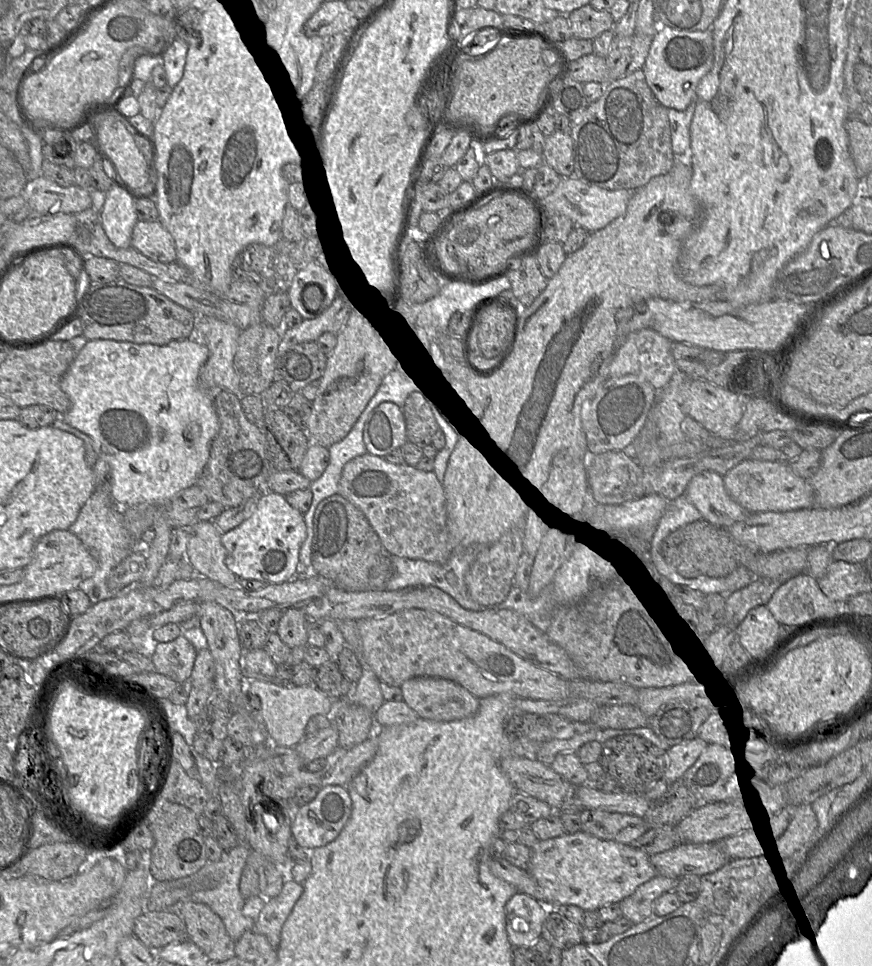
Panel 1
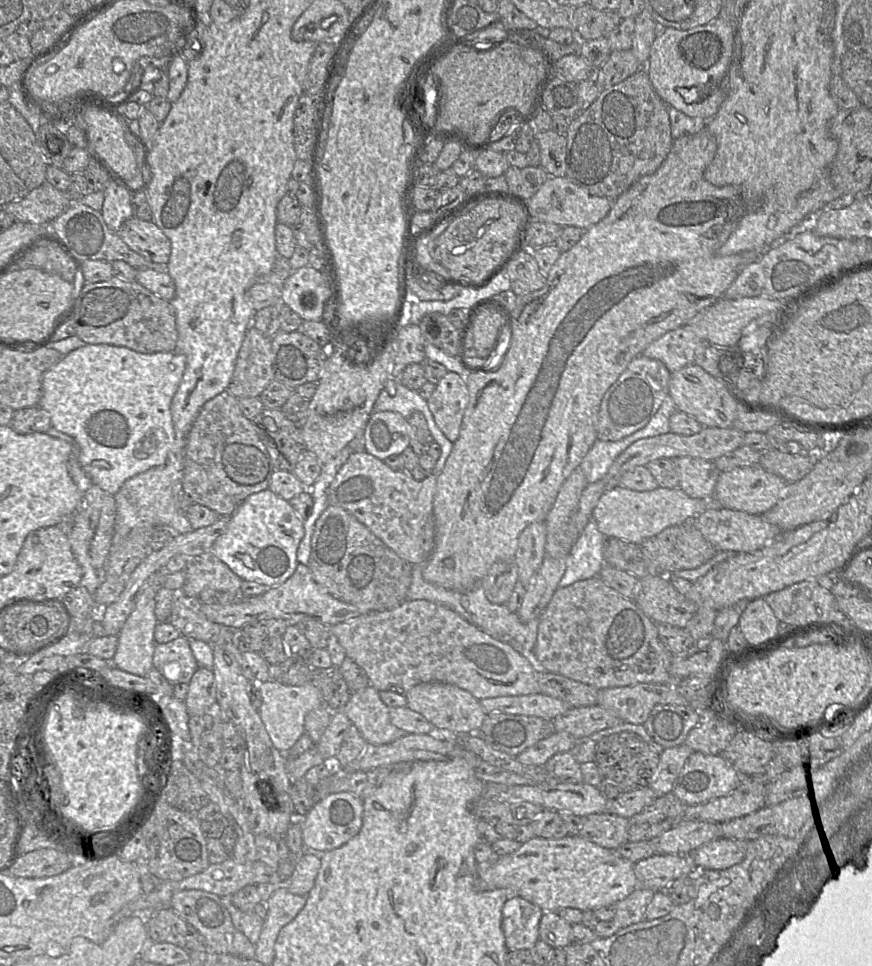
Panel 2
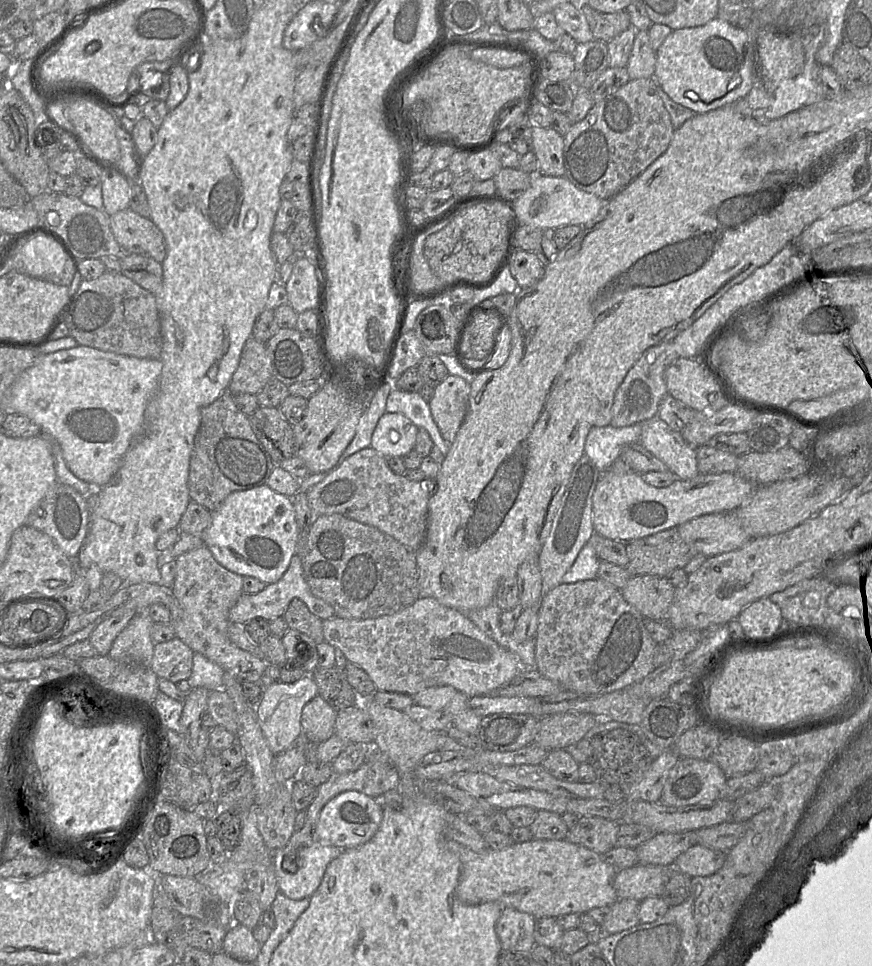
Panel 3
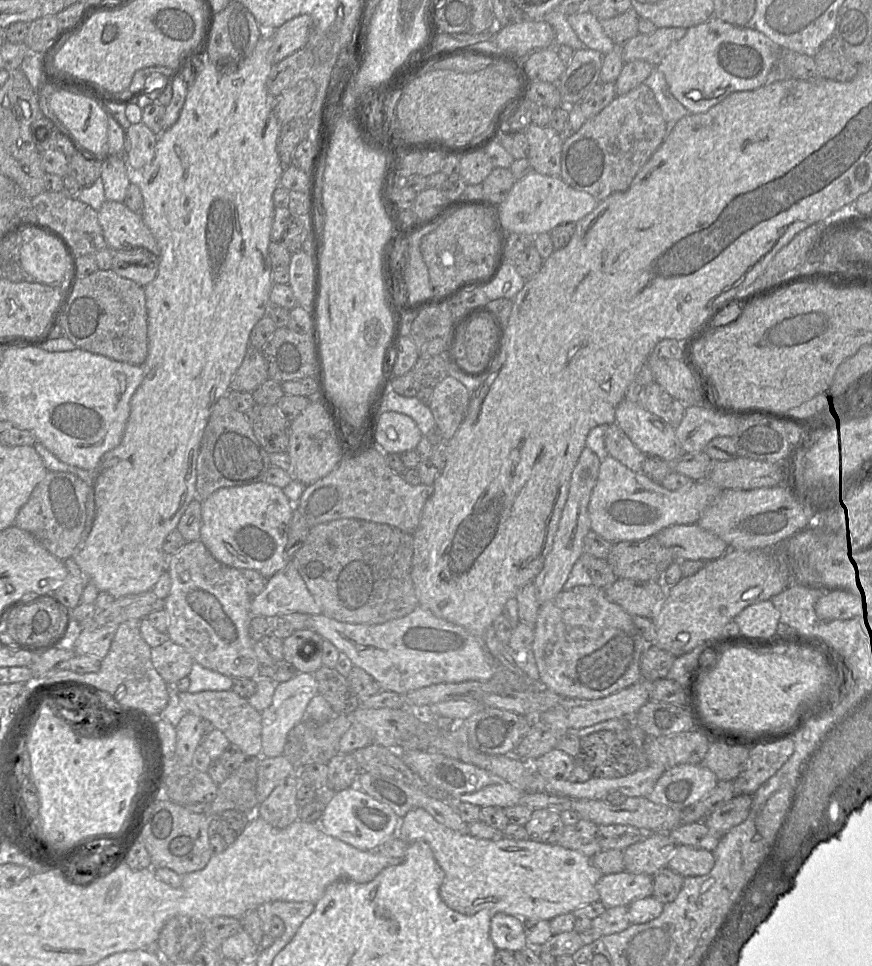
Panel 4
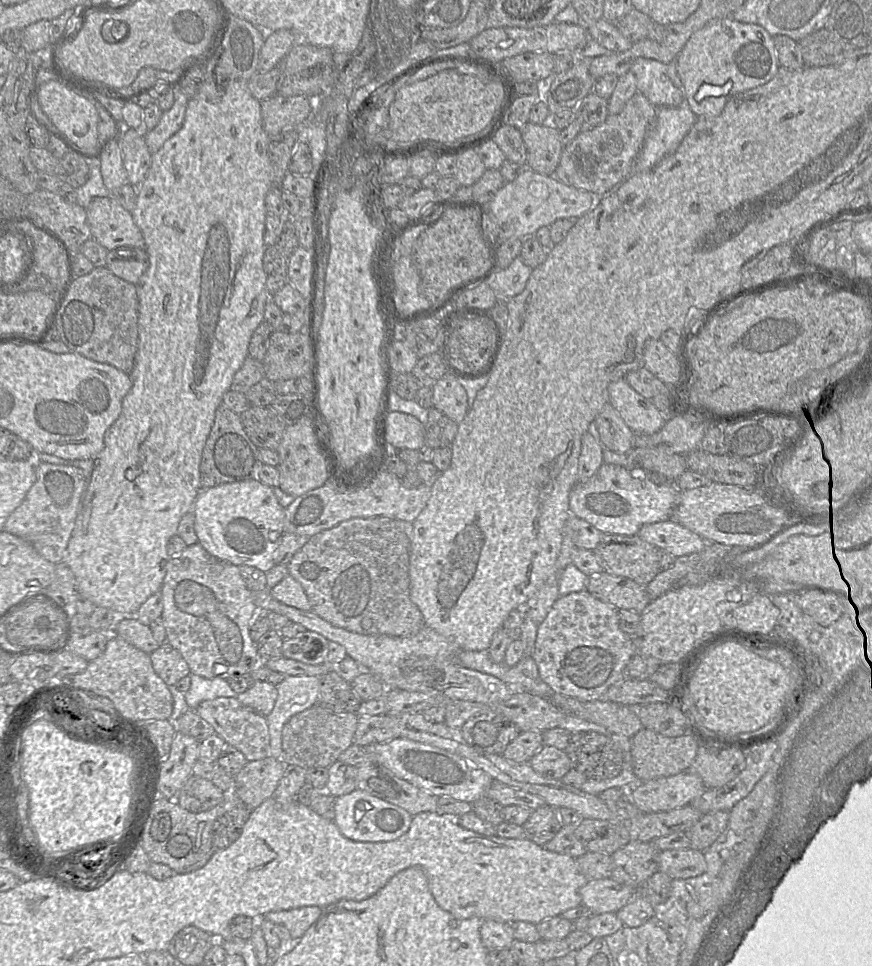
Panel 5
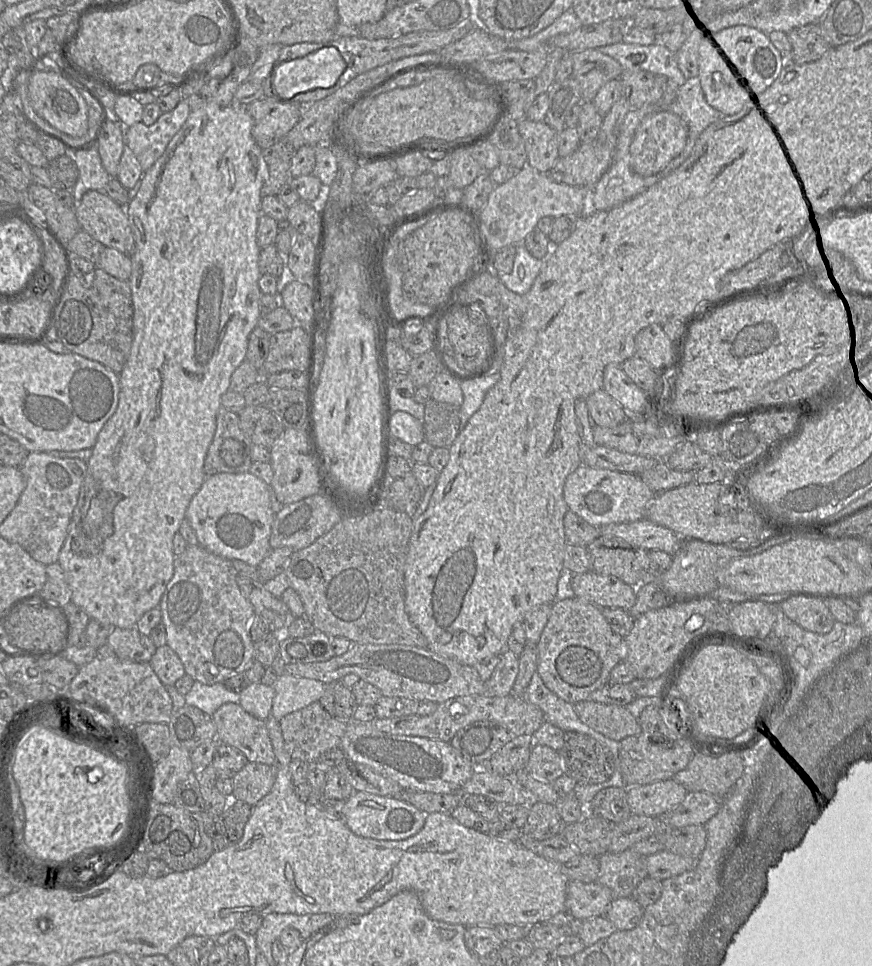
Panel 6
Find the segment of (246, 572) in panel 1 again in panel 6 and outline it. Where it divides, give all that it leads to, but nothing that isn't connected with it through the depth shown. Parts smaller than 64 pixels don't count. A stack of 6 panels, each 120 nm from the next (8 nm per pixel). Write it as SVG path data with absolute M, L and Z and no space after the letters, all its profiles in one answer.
M248 471L238 474L218 473L207 476L198 492L191 499L185 518L196 533L198 545L227 560L238 559L257 567L272 550L269 538L275 515L271 509L268 484Z

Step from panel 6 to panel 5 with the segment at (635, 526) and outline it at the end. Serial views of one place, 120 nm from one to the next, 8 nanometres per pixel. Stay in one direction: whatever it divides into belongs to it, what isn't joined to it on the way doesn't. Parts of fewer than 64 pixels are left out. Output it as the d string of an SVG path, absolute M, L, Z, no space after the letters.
M672 520L644 524L636 535L676 558L697 554L707 545L701 536Z

